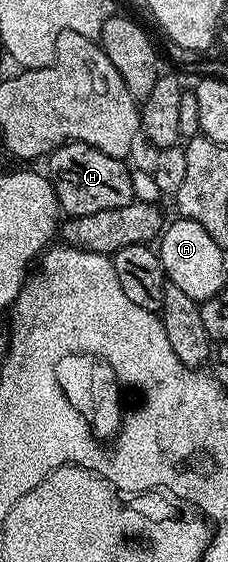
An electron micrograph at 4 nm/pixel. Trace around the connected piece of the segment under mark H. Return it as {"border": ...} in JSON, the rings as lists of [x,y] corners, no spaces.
{"border":[[[73,142],[64,144],[50,153],[48,163],[50,163],[50,176],[54,179],[54,192],[58,195],[58,204],[66,211],[67,217],[91,216],[100,210],[116,210],[120,206],[128,206],[135,201],[131,169],[126,169],[127,165],[123,161],[112,158],[92,146]]]}

